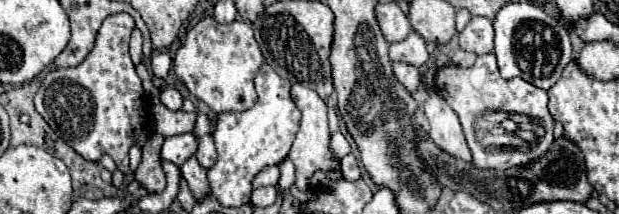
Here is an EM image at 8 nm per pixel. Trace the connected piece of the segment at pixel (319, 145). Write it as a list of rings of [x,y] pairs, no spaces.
[[[292,84],[290,96],[294,100],[294,104],[298,106],[298,110],[302,112],[302,124],[298,130],[298,138],[294,140],[288,158],[294,162],[296,166],[296,182],[294,186],[298,190],[308,190],[308,180],[316,170],[340,170],[340,158],[330,150],[330,130],[328,130],[328,116],[326,116],[326,104],[324,100],[310,88],[302,86],[302,84]]]

